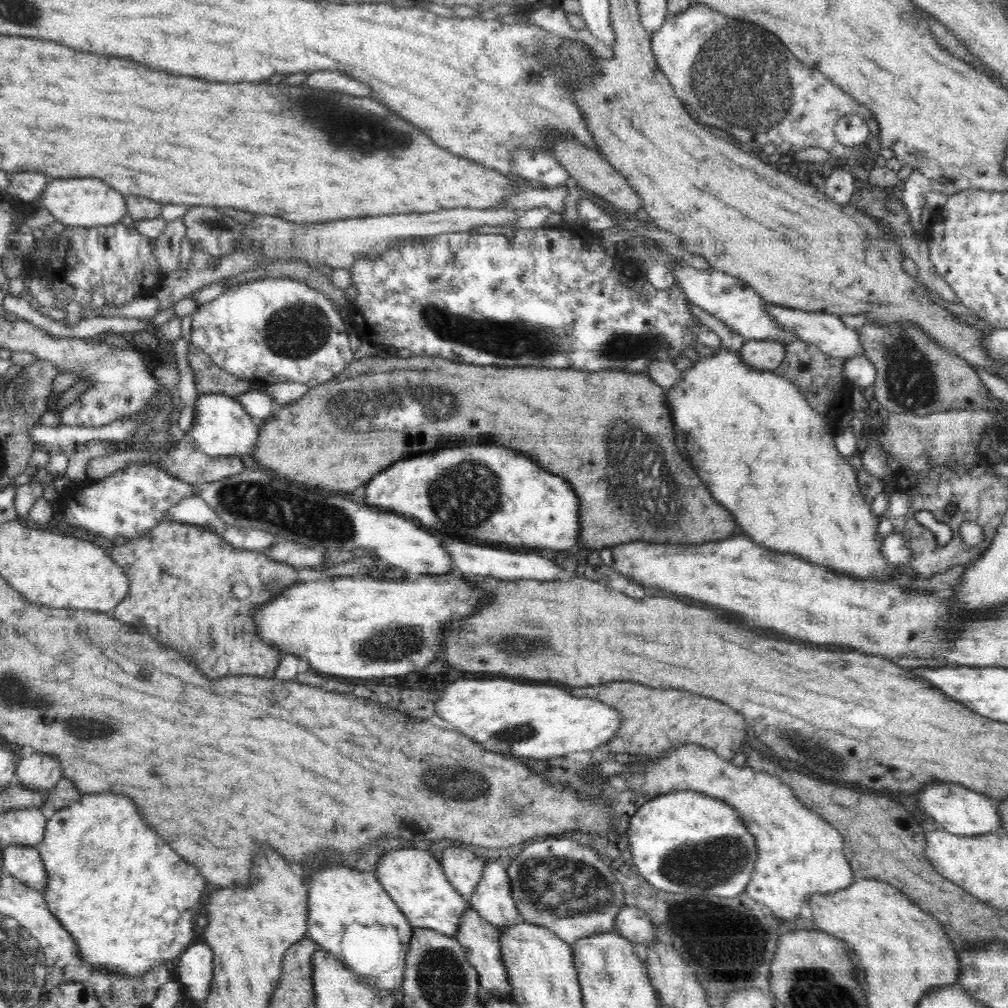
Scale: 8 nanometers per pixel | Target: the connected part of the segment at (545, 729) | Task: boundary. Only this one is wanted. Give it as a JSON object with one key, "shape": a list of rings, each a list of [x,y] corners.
{"shape":[[[508,678],[456,680],[442,692],[434,712],[484,750],[526,756],[525,760],[548,760],[568,752],[594,750],[608,742],[620,726],[620,714],[598,700],[574,698],[558,686],[522,684]]]}

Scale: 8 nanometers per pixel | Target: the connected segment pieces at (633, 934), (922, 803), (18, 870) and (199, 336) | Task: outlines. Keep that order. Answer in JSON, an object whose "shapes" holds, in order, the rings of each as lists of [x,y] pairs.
{"shapes":[[[[626,905],[616,916],[616,932],[629,941],[650,948],[657,938],[652,923],[653,920],[643,910]]],[[[932,782],[918,794],[918,808],[930,818],[930,822],[936,821],[947,832],[955,835],[974,836],[992,832],[1002,833],[1002,821],[998,816],[998,806],[994,806],[992,798],[986,798],[978,792],[966,790],[956,784],[948,782]]],[[[13,845],[3,848],[3,869],[14,878],[37,891],[43,891],[48,884],[48,875],[37,847]]],[[[265,277],[232,286],[218,298],[200,305],[192,315],[190,342],[204,351],[220,368],[253,383],[301,382],[309,388],[338,376],[354,360],[349,333],[332,300],[290,277]]]]}

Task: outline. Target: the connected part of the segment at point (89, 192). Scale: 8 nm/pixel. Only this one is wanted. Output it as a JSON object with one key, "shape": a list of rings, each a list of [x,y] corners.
{"shape":[[[50,178],[44,194],[36,203],[38,209],[48,210],[65,226],[108,226],[120,223],[128,214],[124,195],[97,178]]]}

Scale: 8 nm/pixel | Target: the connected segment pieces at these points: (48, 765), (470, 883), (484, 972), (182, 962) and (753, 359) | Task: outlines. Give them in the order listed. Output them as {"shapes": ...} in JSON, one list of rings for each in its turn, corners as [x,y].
{"shapes":[[[[46,754],[20,758],[17,764],[17,784],[29,790],[51,791],[63,779],[60,760]]],[[[450,848],[442,853],[440,863],[450,884],[469,902],[478,882],[482,880],[485,861],[476,858],[466,848]]],[[[470,906],[469,909],[462,914],[460,928],[456,930],[455,937],[467,951],[469,963],[477,970],[481,992],[484,995],[491,994],[491,998],[512,1000],[510,994],[512,987],[510,987],[510,983],[508,983],[508,971],[506,971],[506,967],[504,967],[504,963],[502,963],[502,957],[500,957],[500,936],[501,929],[490,924],[487,920],[484,920],[478,914],[478,911],[472,909],[472,906]]],[[[202,942],[188,946],[178,960],[178,976],[184,984],[187,1002],[204,1000],[213,982],[213,952]]],[[[772,339],[748,340],[738,352],[746,365],[759,371],[773,371],[786,354],[785,346]]]]}

